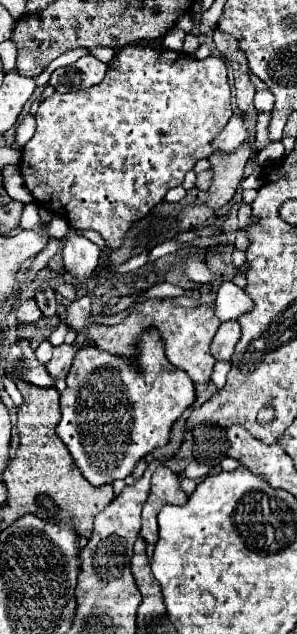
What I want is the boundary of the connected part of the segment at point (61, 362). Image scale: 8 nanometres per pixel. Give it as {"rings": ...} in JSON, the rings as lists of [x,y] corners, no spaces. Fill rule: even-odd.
{"rings":[[[62,344],[62,346],[54,348],[56,356],[52,356],[52,360],[50,360],[48,366],[46,366],[48,374],[50,374],[54,380],[56,380],[56,378],[66,378],[68,370],[70,370],[70,366],[72,366],[72,358],[74,358],[74,354],[76,354],[78,350],[76,346],[68,344]]]}

